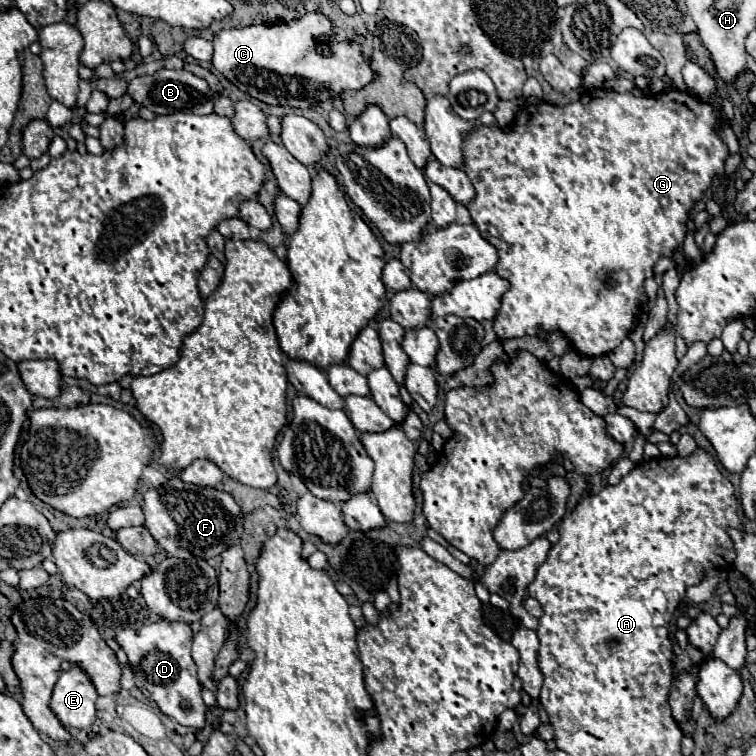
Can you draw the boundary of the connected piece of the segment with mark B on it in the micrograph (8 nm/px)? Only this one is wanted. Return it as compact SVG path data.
M159 69L155 75L135 77L129 83L127 93L133 97L133 101L145 105L147 109L155 111L157 115L167 115L167 113L209 115L209 113L213 113L213 103L219 97L215 91L211 91L207 81L203 81L201 77L195 77L193 73L187 73L185 69L179 69L179 71Z

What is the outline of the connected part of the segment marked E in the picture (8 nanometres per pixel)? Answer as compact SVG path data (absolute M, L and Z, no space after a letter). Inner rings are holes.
M71 663L69 671L63 671L55 683L51 709L67 729L87 729L95 721L97 691L87 673Z

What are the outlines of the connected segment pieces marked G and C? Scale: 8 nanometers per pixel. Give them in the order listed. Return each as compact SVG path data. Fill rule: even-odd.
M603 87L585 91L581 99L565 107L557 107L549 103L527 105L517 113L515 123L507 131L501 131L497 125L491 127L479 125L463 145L465 173L469 175L477 193L475 201L469 205L473 223L477 225L481 235L499 249L499 263L495 271L511 283L509 291L503 295L501 309L493 325L499 339L537 335L541 331L551 331L557 327L569 337L573 347L587 357L597 357L613 351L623 341L623 337L631 333L633 309L635 315L639 315L641 299L645 295L643 281L647 277L653 277L653 265L661 257L671 257L673 249L683 243L687 231L685 221L689 219L689 211L703 197L703 189L709 189L713 177L721 175L725 169L725 159L729 157L729 151L723 139L719 137L719 127L721 127L719 113L709 103L691 97L687 91L669 89L653 97L635 97L631 93L617 93ZM605 283L611 283L613 287L607 289Z
M319 11L305 13L303 17L299 17L299 19L291 19L291 21L273 21L273 23L251 25L251 27L245 27L245 29L229 29L229 31L221 31L221 33L215 35L215 39L213 39L213 47L215 47L213 67L215 67L219 73L223 73L233 85L239 85L241 91L249 93L249 95L255 97L255 99L259 99L259 101L263 101L263 103L269 103L269 105L285 105L285 107L297 107L297 109L311 109L313 105L319 105L319 103L323 103L323 101L329 101L329 99L341 97L345 91L357 91L357 89L367 87L371 81L375 81L375 71L371 69L369 61L367 61L365 55L361 53L361 45L359 45L359 43L355 43L355 41L329 41L327 47L329 47L331 55L325 57L325 55L321 55L321 53L317 51L317 47L319 47L319 39L317 39L317 37L321 37L321 35L325 35L323 39L327 39L327 37L333 37L335 33L333 33L333 21L327 19L327 17L323 17L323 13L319 13Z

